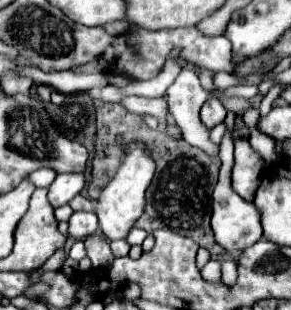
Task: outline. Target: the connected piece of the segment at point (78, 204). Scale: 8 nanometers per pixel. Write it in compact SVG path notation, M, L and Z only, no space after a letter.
M76 195L76 197L70 201L70 207L72 207L74 211L94 211L92 201L90 201L88 197L84 197L84 195Z

